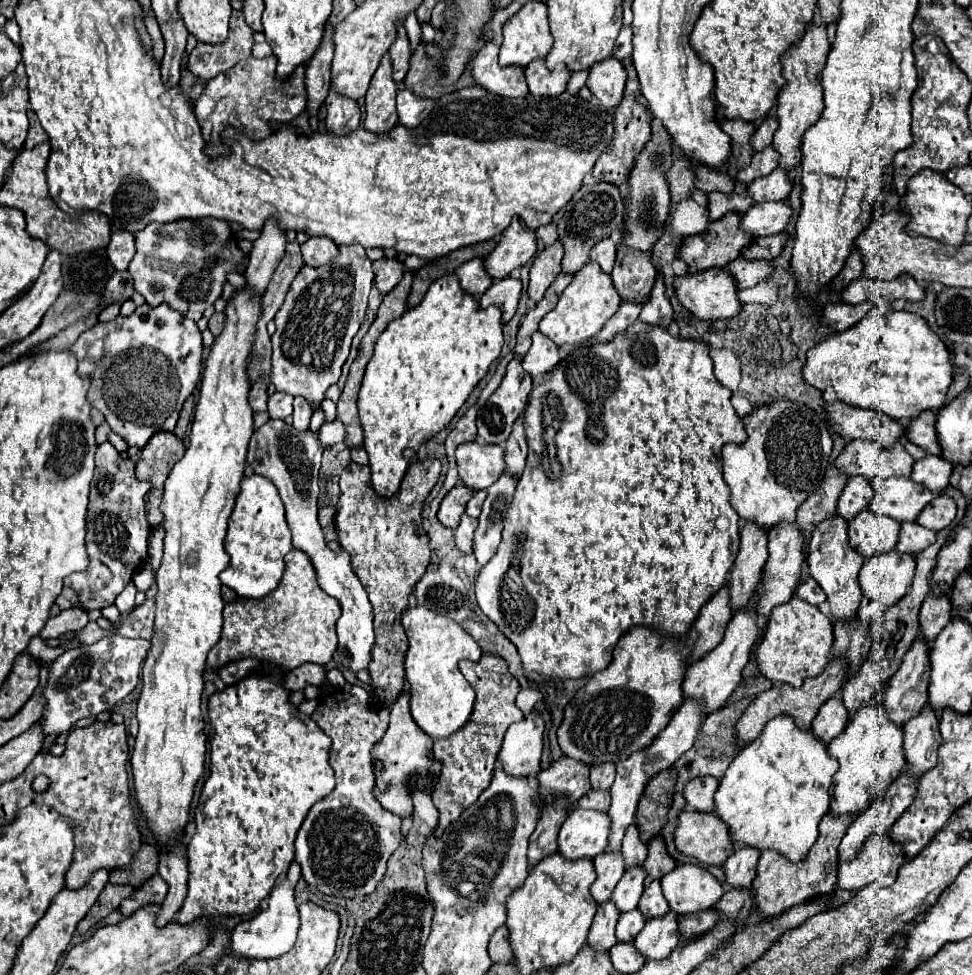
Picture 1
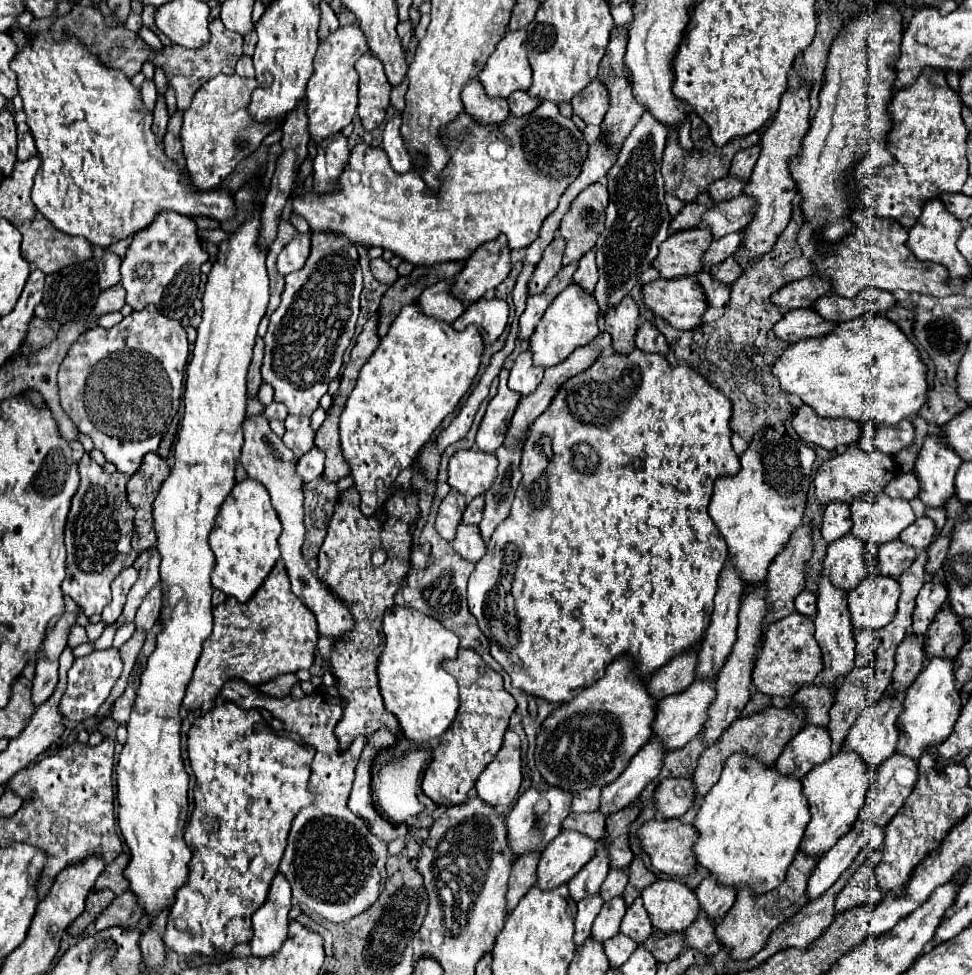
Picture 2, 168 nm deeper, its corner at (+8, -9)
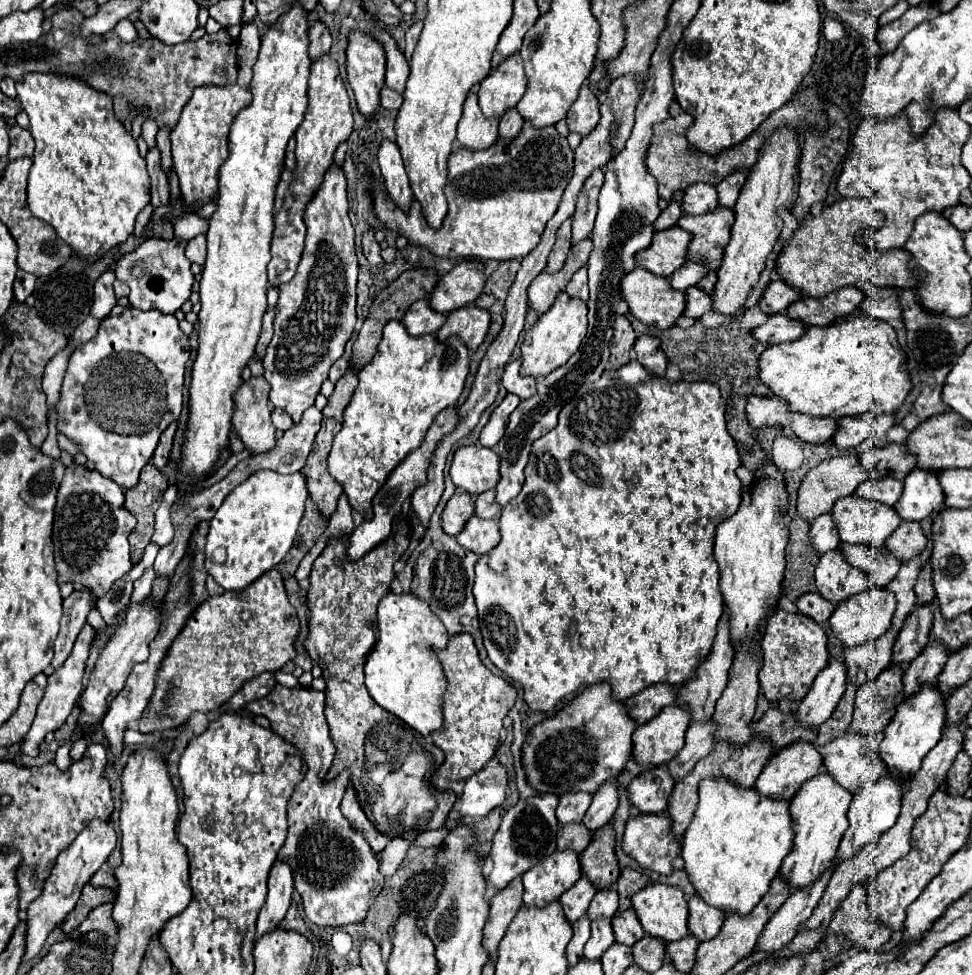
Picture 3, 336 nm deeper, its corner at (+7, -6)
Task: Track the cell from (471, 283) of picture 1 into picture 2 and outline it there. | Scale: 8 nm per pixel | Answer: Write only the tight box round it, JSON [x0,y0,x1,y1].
[419,280,463,322]

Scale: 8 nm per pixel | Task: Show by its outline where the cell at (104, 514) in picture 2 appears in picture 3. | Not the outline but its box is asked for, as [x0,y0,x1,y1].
[54,465,136,597]

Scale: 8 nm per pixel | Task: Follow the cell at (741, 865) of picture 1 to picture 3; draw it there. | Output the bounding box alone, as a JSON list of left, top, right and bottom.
[688,895,724,943]

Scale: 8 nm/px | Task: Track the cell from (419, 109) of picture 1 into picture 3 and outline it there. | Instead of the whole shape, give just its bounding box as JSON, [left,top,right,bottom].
[378,141,412,211]

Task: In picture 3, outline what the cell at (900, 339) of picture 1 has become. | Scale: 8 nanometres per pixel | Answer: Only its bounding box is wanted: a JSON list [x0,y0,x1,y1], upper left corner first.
[752,313,910,419]

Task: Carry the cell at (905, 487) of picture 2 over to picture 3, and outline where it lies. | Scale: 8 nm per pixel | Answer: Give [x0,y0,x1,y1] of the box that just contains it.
[856,477,902,507]

